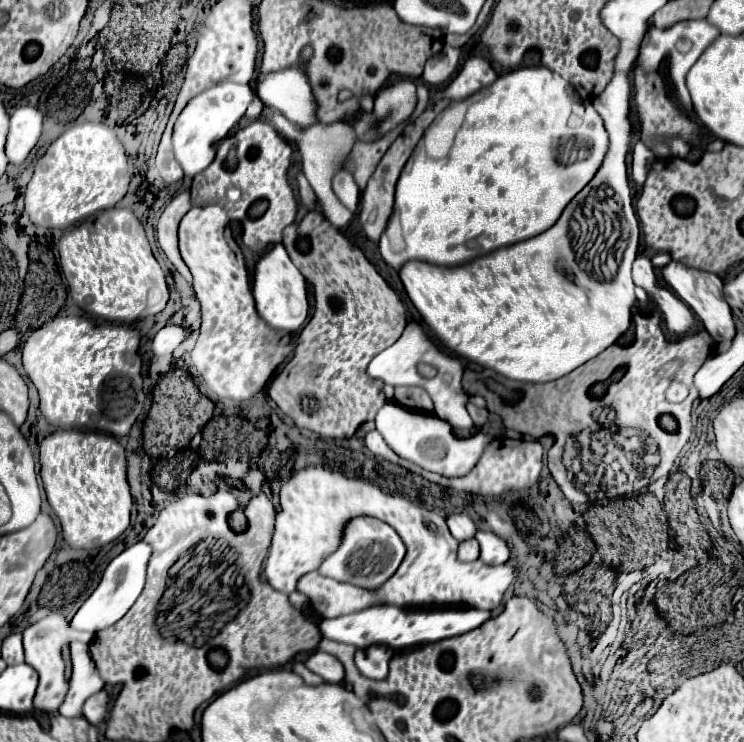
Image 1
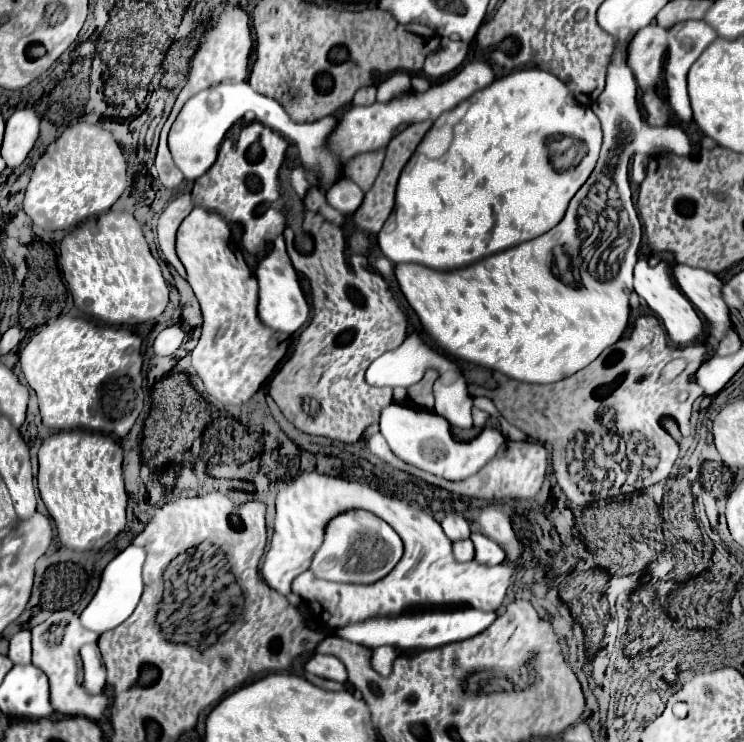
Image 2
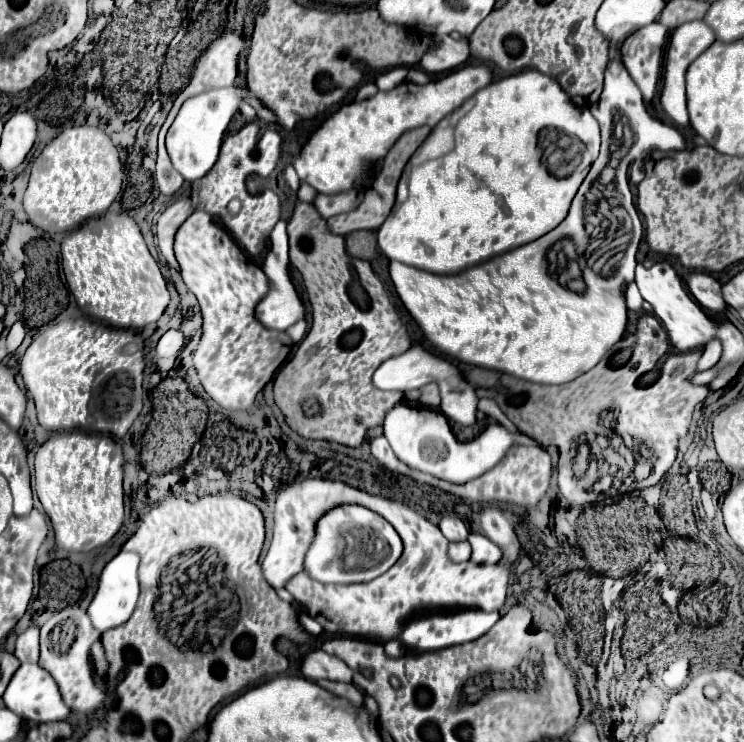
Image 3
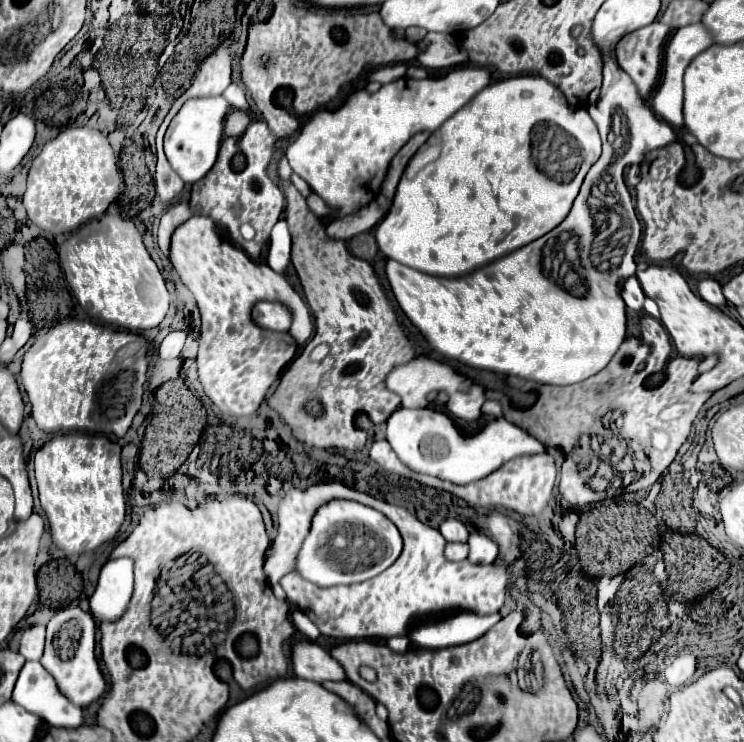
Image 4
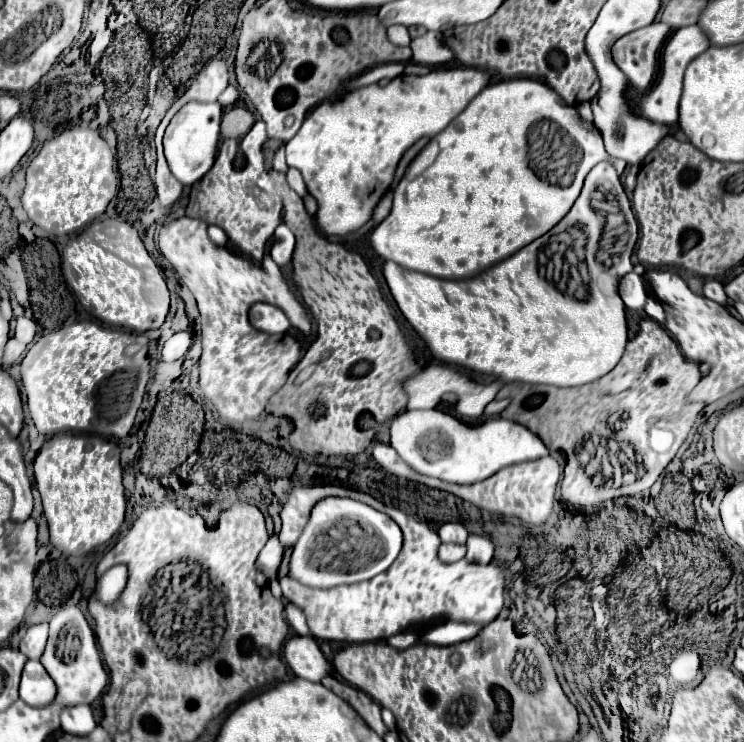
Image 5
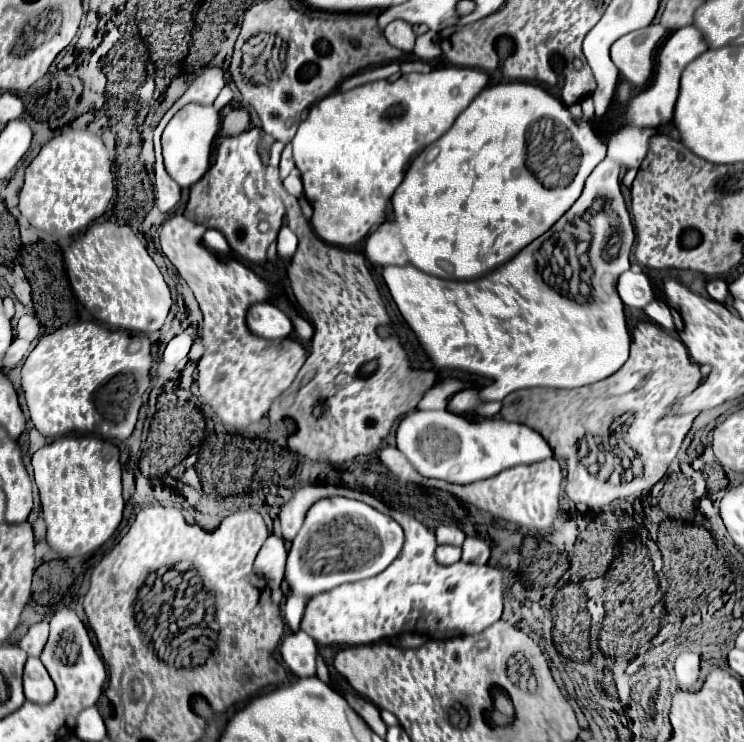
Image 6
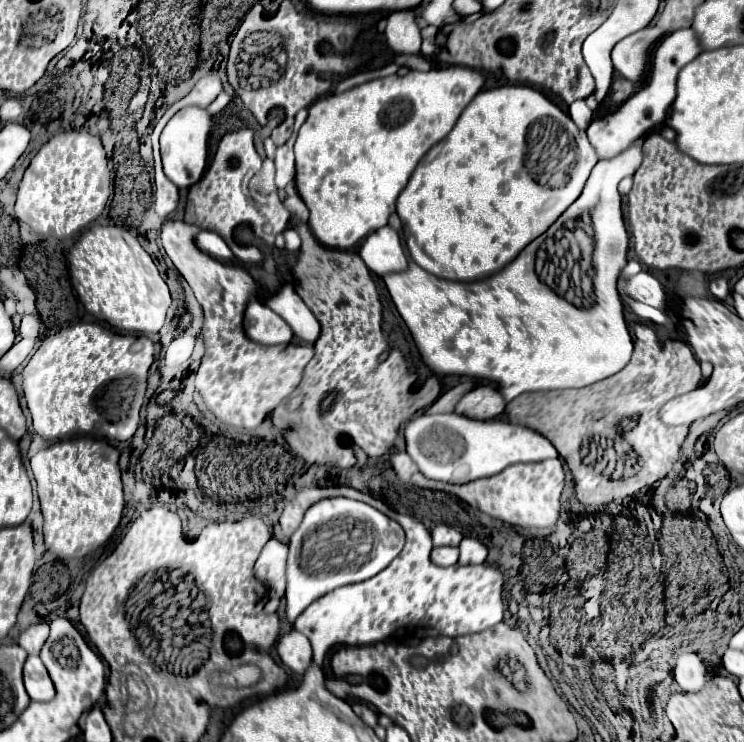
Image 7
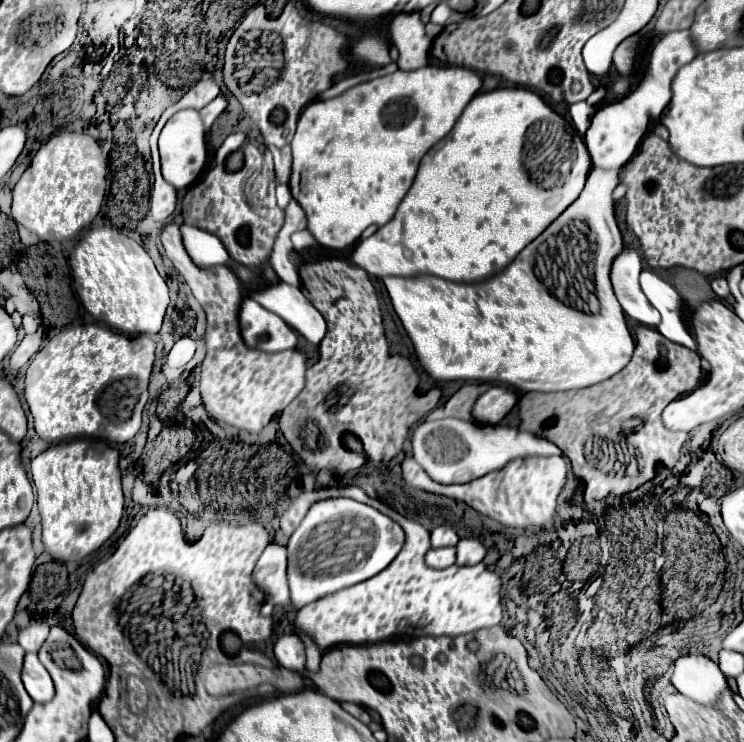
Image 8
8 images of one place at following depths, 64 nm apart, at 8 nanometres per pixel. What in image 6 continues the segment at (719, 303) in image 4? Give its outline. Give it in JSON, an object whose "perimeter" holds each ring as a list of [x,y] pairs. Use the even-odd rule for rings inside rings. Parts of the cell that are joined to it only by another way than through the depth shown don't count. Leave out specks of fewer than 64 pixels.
{"perimeter":[[[720,278],[710,280],[708,286],[706,286],[706,290],[708,290],[708,296],[710,296],[712,300],[716,300],[716,302],[724,302],[726,296],[728,296],[728,286],[726,286],[726,282],[720,280]]]}

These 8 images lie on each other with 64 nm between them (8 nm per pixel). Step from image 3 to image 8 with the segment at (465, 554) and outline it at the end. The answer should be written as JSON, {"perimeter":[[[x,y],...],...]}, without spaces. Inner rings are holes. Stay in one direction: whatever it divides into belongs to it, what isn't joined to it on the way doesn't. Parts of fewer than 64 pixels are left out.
{"perimeter":[[[432,548],[426,554],[426,564],[432,568],[448,568],[456,562],[456,548]]]}

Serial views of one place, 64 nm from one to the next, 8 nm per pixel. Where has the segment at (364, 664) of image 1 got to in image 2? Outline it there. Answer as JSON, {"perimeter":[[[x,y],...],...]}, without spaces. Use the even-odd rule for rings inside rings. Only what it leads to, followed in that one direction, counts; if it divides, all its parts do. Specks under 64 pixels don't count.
{"perimeter":[[[380,646],[380,648],[372,650],[372,654],[370,654],[370,666],[378,674],[388,676],[390,670],[392,670],[394,658],[396,658],[396,648],[392,648],[392,646]]]}

